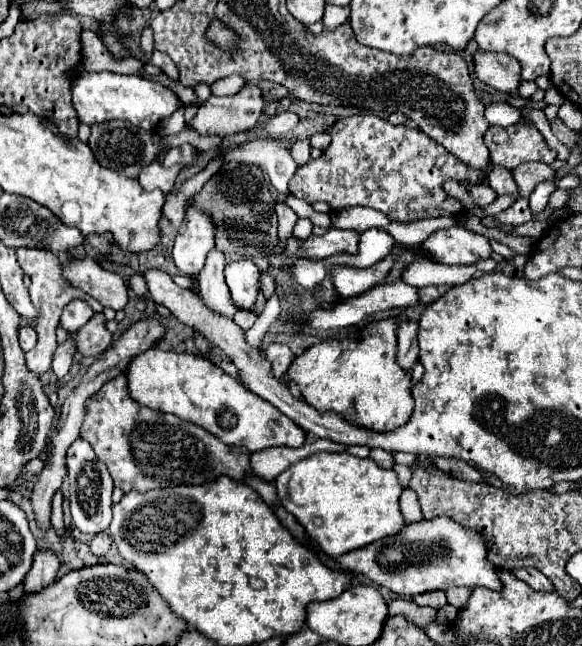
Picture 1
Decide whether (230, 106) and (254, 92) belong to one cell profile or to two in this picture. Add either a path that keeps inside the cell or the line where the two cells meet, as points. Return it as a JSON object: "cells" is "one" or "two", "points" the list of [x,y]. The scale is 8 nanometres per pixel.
{"cells":"one","points":[[246,92]]}

